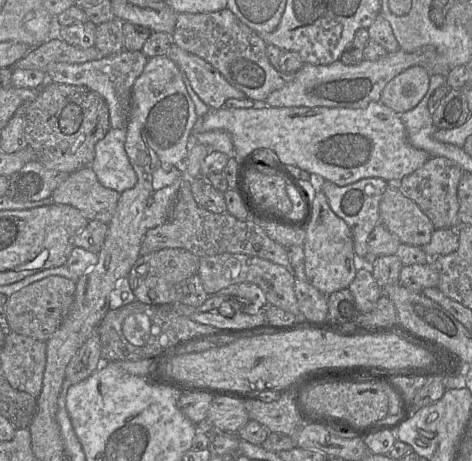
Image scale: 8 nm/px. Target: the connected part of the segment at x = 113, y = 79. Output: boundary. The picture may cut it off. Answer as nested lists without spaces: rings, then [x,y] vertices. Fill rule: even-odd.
[[[123,50],[85,63],[54,63],[48,66],[45,74],[47,82],[85,86],[98,93],[108,104],[111,129],[126,129],[132,112],[132,88],[147,61],[148,57],[141,51]]]

